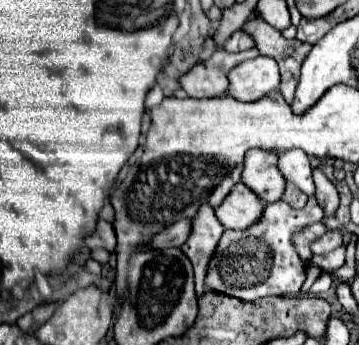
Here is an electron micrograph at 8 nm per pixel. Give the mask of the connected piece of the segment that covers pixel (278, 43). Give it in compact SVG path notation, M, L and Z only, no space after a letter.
M260 17L246 21L242 31L252 35L254 43L258 43L260 55L276 59L276 63L280 67L278 91L282 93L286 103L292 103L294 89L296 89L298 77L300 77L300 65L308 57L312 45L300 43L298 39L284 39L278 29L274 29Z

